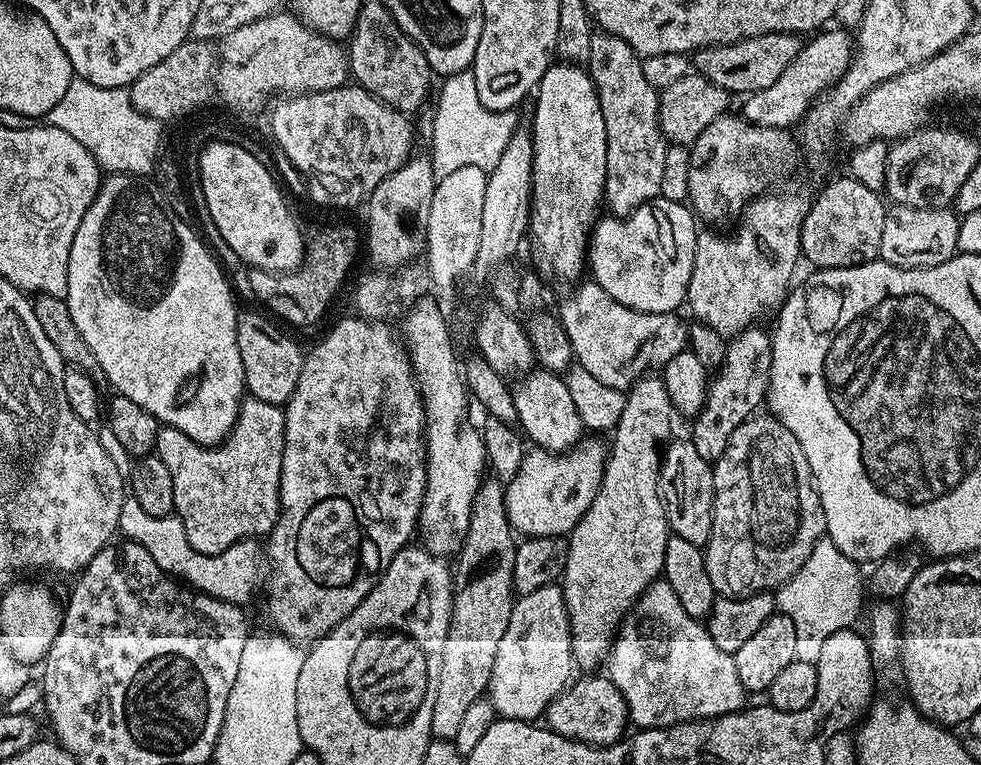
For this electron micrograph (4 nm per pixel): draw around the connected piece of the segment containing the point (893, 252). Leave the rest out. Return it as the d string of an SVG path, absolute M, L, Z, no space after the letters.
M897 204L889 207L882 222L879 259L899 268L929 268L957 255L961 217L951 207L915 208Z

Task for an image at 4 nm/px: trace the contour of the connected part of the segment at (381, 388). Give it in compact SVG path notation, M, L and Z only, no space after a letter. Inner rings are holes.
M352 315L352 316L348 316L348 317L346 317L346 318L345 318L345 320L340 320L340 321L338 321L338 322L337 322L337 324L336 324L336 325L334 325L334 326L333 326L333 328L332 328L332 329L330 329L330 330L329 330L329 332L328 332L328 333L326 333L326 334L325 334L325 336L324 336L324 337L322 337L322 338L321 338L321 340L320 340L320 341L318 341L318 342L317 342L317 344L316 344L316 345L314 345L314 346L313 346L313 348L312 348L312 353L311 353L311 352L310 352L310 351L309 351L309 352L308 352L308 353L307 353L307 355L305 355L305 358L304 358L304 365L303 365L303 366L302 366L302 374L298 374L298 386L294 386L294 394L293 394L293 395L292 395L292 397L291 397L291 398L289 398L289 399L288 399L288 403L287 403L287 404L285 404L285 405L283 405L283 410L284 410L284 449L283 449L283 450L282 450L282 478L281 478L281 479L280 479L280 516L279 516L279 518L278 518L278 519L277 519L277 520L276 520L276 524L275 524L275 525L274 525L274 526L273 526L273 527L272 527L272 530L271 530L271 532L269 532L269 533L268 533L268 535L267 535L267 537L266 537L266 543L268 543L268 548L267 548L267 544L266 544L266 556L267 556L267 559L268 559L268 556L269 556L269 558L270 558L270 559L272 559L272 573L270 573L270 574L269 574L269 576L268 576L268 573L267 573L267 576L266 576L266 588L267 588L267 584L268 584L268 612L269 612L269 614L270 614L270 615L272 615L272 624L273 624L273 626L274 626L274 627L276 627L276 628L273 628L273 629L275 629L275 631L276 631L276 632L277 632L277 633L279 633L279 635L281 635L281 636L287 636L287 637L288 637L288 639L290 639L290 640L295 640L295 641L297 641L297 642L305 642L305 641L304 641L304 640L308 640L308 641L307 641L307 642L315 642L315 641L318 641L318 640L320 640L320 639L322 639L322 637L324 637L324 635L326 635L326 633L328 633L328 632L329 632L329 630L330 630L330 629L331 629L331 628L333 628L333 627L334 627L334 626L338 626L338 622L342 622L342 621L343 621L343 620L345 620L345 619L346 619L346 617L347 617L347 616L349 616L349 615L350 615L350 614L351 614L351 612L353 612L353 611L354 611L354 609L355 609L355 608L356 608L356 607L358 607L358 605L360 605L360 603L361 603L361 602L362 602L362 601L363 601L363 600L364 600L364 599L365 599L365 598L366 598L366 594L370 594L370 590L371 590L371 589L372 589L372 588L373 588L373 586L375 586L375 584L376 584L376 581L377 581L377 580L379 580L379 578L380 578L380 576L381 576L381 575L382 575L382 573L384 573L384 572L385 572L385 570L386 570L386 569L387 569L387 568L388 568L388 567L389 567L389 566L390 566L390 562L391 562L391 561L392 561L392 559L393 559L393 558L394 558L394 554L395 554L395 553L396 553L396 552L401 552L401 551L402 551L402 550L403 550L403 548L405 548L405 546L406 546L406 545L407 545L407 544L408 544L408 543L409 543L409 541L411 541L411 540L408 540L408 539L410 539L410 538L411 538L411 536L414 536L414 533L415 533L415 532L416 532L416 531L417 531L417 528L418 528L418 519L419 519L419 516L420 516L420 506L421 506L421 504L422 504L422 498L423 498L423 497L424 497L424 491L425 491L425 490L426 490L426 470L427 470L427 469L428 469L428 461L427 461L427 459L426 459L426 457L425 457L425 455L424 455L424 446L425 446L425 442L424 442L424 403L423 403L423 402L422 402L422 398L421 398L421 397L420 397L420 391L419 391L419 390L418 390L418 386L417 386L417 385L416 385L416 376L415 376L415 375L414 375L414 374L413 374L413 372L412 372L412 364L411 364L411 363L410 363L410 361L408 361L408 353L407 353L407 351L406 351L406 349L405 349L405 347L404 347L404 345L403 345L403 343L400 343L400 342L398 342L398 340L397 340L397 337L396 337L396 336L395 336L395 335L394 335L394 332L393 332L393 336L394 336L394 337L392 337L392 332L391 332L391 330L390 330L390 329L388 329L388 328L387 328L387 327L388 327L388 326L389 326L389 325L388 325L388 324L387 324L387 323L384 323L384 322L373 322L373 321L371 321L371 320L366 320L366 319L363 319L363 318L357 318L357 317L356 317L356 316L355 316L355 315Z

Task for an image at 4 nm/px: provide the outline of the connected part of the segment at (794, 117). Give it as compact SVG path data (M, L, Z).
M820 30L811 37L812 40L803 45L800 53L782 70L778 82L766 86L766 90L758 90L747 97L748 100L742 109L745 120L761 124L767 128L791 129L792 124L799 125L803 121L805 113L812 107L813 103L820 99L828 89L840 81L842 74L850 66L854 55L854 40L847 31L828 32Z

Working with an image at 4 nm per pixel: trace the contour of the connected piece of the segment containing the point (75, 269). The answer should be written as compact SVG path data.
M118 172L108 174L103 177L98 194L94 198L94 202L90 202L90 206L86 210L86 214L82 218L82 226L78 226L78 234L74 234L74 246L70 246L70 262L68 263L68 309L70 310L70 318L74 318L74 326L78 326L78 334L82 334L82 338L86 338L86 346L90 346L90 350L94 350L94 358L98 358L98 366L102 366L102 370L106 370L106 378L111 387L116 387L115 391L121 396L130 398L130 402L138 402L138 406L142 406L150 414L154 414L154 418L159 420L161 425L173 428L174 430L182 430L182 434L186 434L186 438L190 438L199 444L215 446L220 441L225 440L228 432L236 424L236 419L240 413L240 403L246 398L246 389L244 386L244 371L242 370L242 354L238 354L238 338L236 337L236 318L238 315L238 307L236 308L236 300L232 297L232 288L228 285L228 280L224 277L224 272L220 269L220 264L214 257L208 253L208 248L202 241L196 237L196 232L191 228L189 221L179 216L167 204L166 198L160 192L155 183L139 176L129 176L126 172Z

